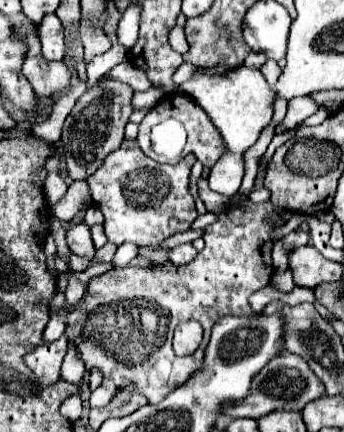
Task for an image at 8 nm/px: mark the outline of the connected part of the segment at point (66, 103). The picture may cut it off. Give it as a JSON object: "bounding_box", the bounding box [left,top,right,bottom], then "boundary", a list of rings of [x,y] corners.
{"bounding_box":[32,83,86,145],"boundary":[[[78,83],[76,87],[72,87],[72,93],[70,93],[68,97],[60,99],[60,101],[56,103],[56,107],[52,107],[52,113],[50,113],[44,121],[40,121],[40,123],[36,123],[36,125],[32,127],[32,133],[36,133],[38,139],[44,141],[44,143],[46,143],[46,141],[48,141],[50,145],[56,143],[56,141],[60,139],[60,135],[62,135],[64,119],[66,119],[68,113],[72,111],[76,99],[85,91],[86,85],[84,83]]]}

